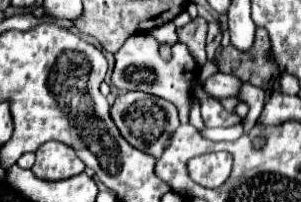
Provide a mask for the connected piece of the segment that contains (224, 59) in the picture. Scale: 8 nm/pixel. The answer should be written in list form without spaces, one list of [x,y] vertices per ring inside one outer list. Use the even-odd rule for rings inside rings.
[[[256,29],[254,45],[248,51],[238,51],[236,47],[218,47],[216,49],[216,65],[220,71],[238,75],[242,81],[250,81],[262,89],[270,89],[280,75],[276,65],[270,65],[266,53],[270,49],[266,29]]]

